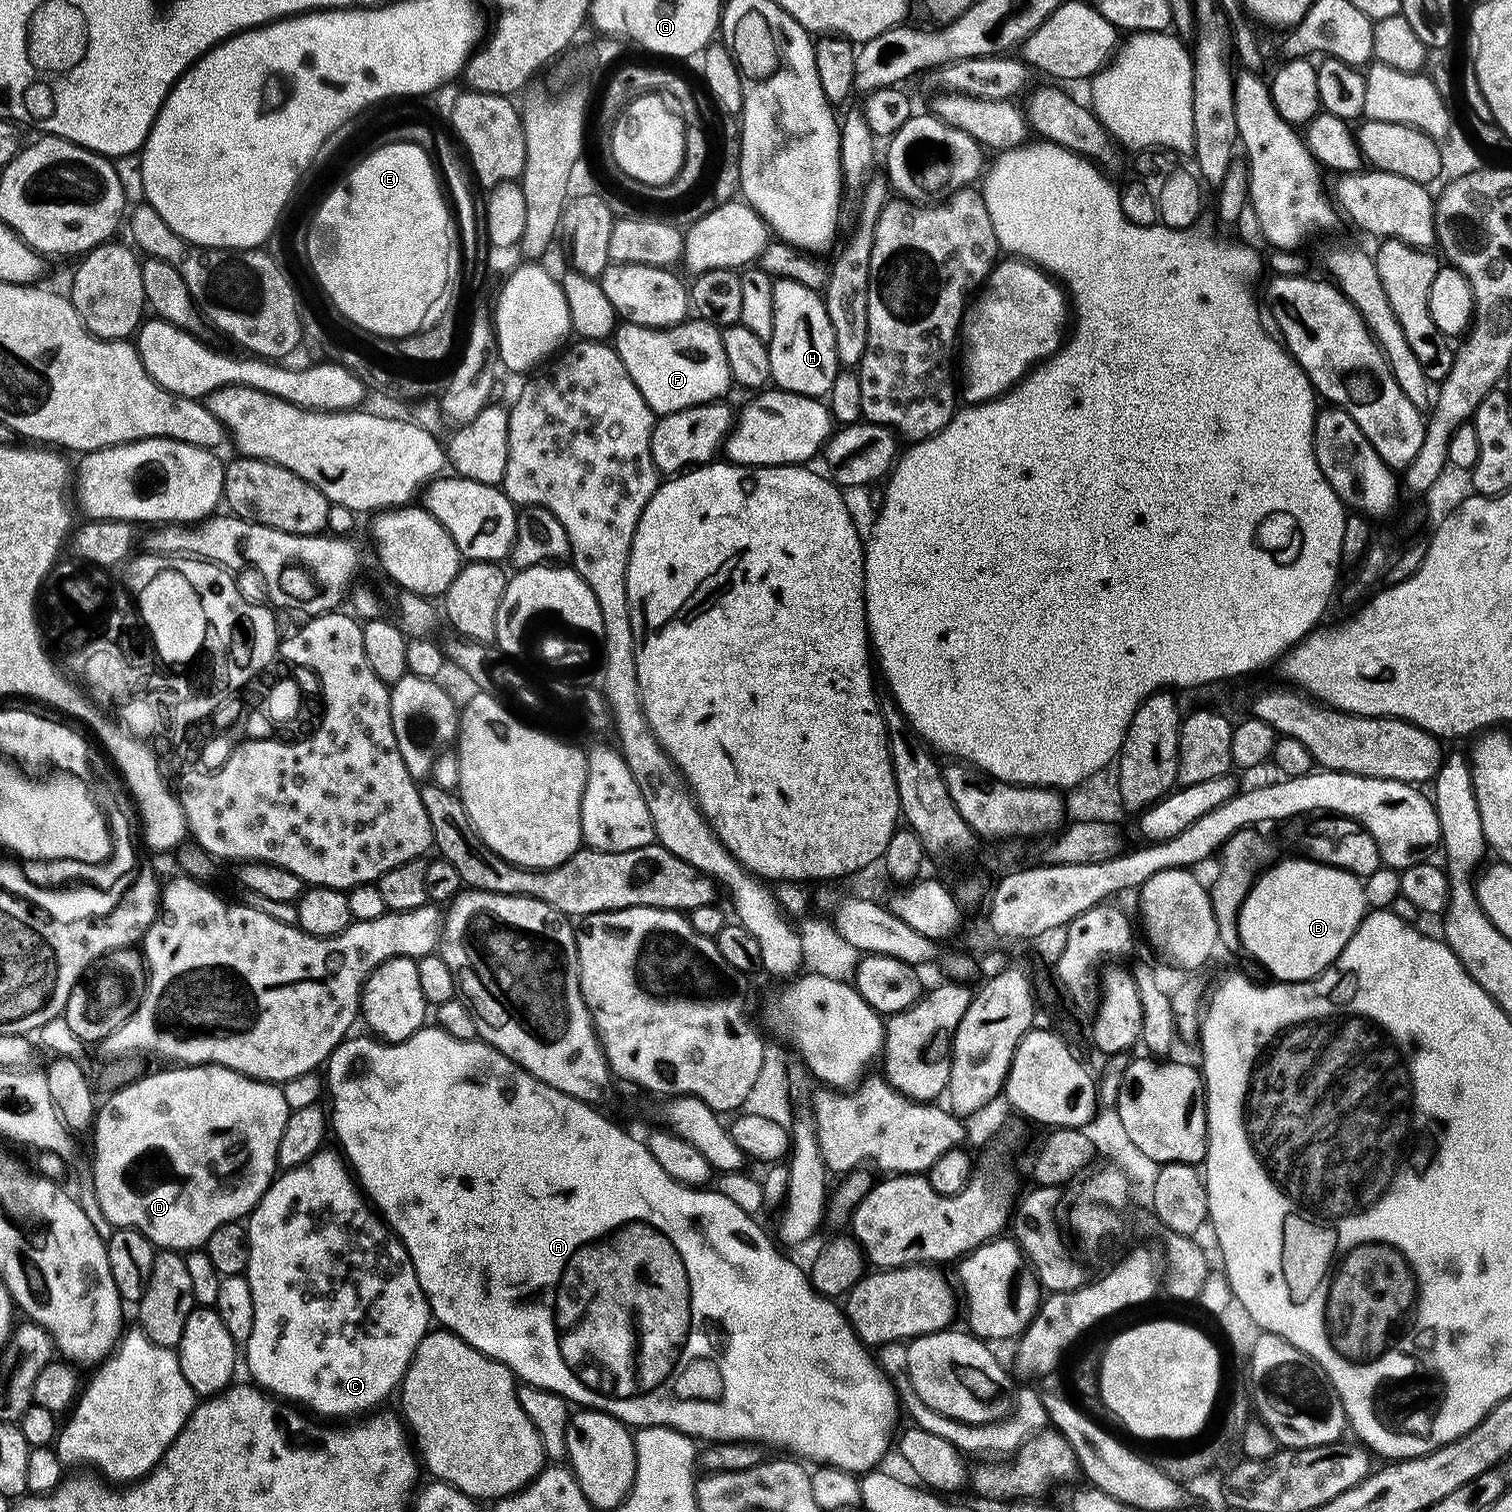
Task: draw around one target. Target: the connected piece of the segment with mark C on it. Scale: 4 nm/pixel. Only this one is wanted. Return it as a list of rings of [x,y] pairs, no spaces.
[[[321,1150],[317,1156],[310,1158],[302,1166],[287,1169],[283,1174],[277,1175],[260,1205],[247,1217],[250,1266],[246,1275],[250,1282],[250,1294],[254,1294],[254,1334],[250,1334],[246,1351],[248,1351],[248,1372],[252,1375],[250,1380],[255,1387],[281,1402],[299,1406],[301,1409],[309,1408],[304,1410],[313,1417],[325,1416],[328,1419],[325,1421],[328,1422],[352,1422],[383,1409],[387,1405],[384,1403],[391,1396],[393,1399],[397,1395],[398,1389],[403,1385],[404,1376],[414,1362],[418,1346],[433,1327],[434,1317],[426,1294],[418,1282],[414,1262],[410,1262],[406,1246],[374,1211],[364,1193],[354,1183],[345,1161],[335,1151],[334,1153],[328,1151]]]

